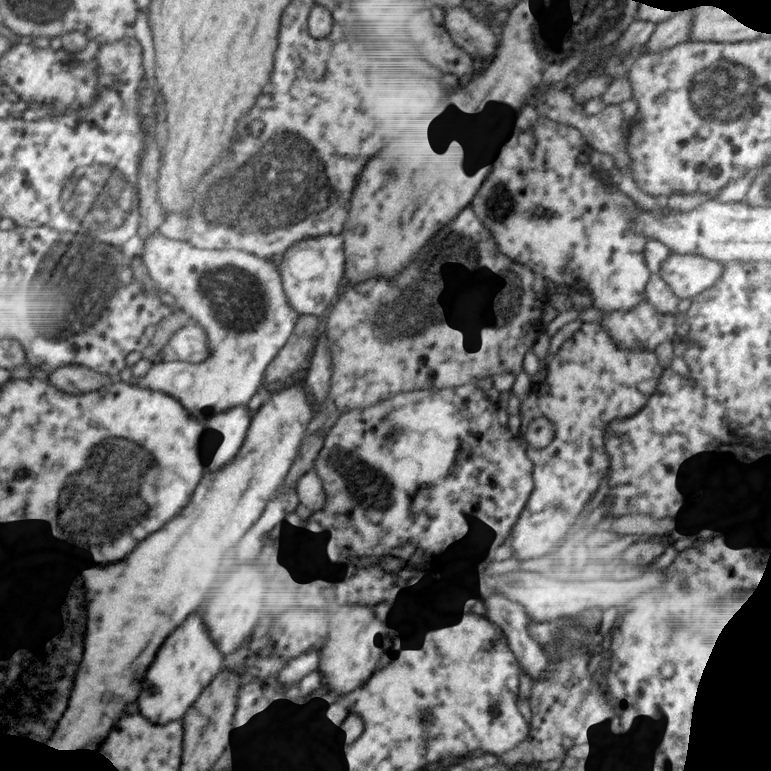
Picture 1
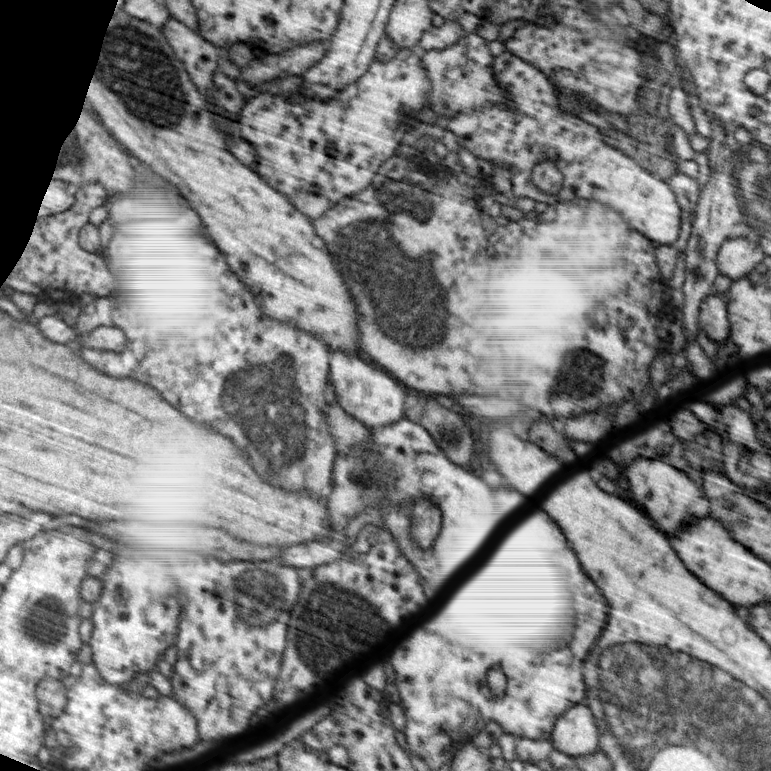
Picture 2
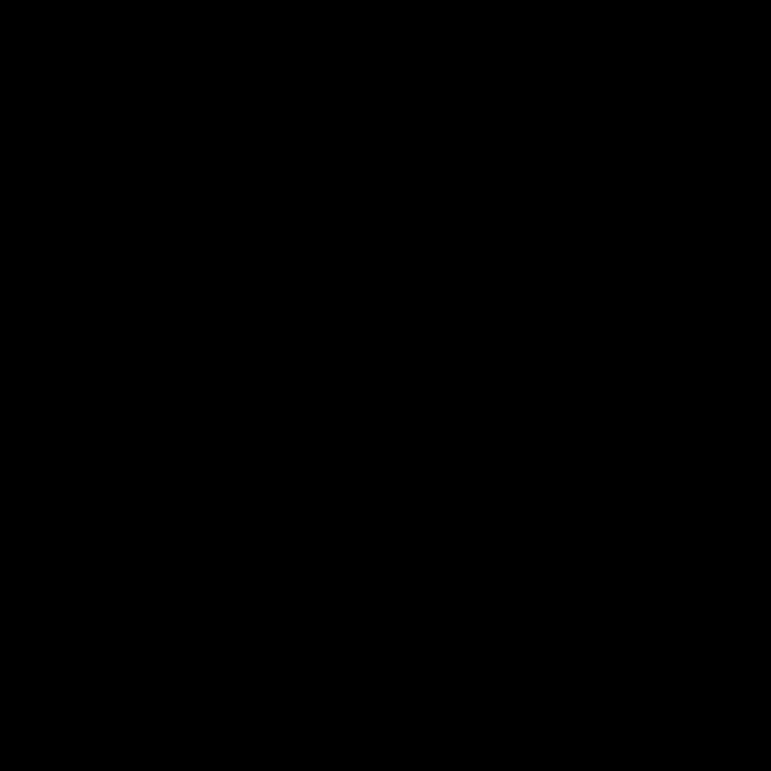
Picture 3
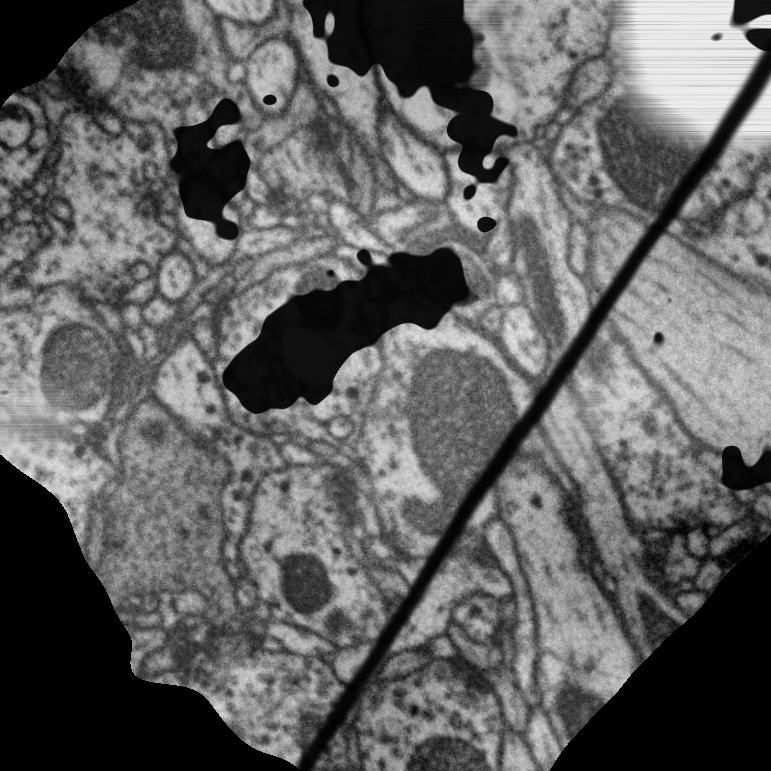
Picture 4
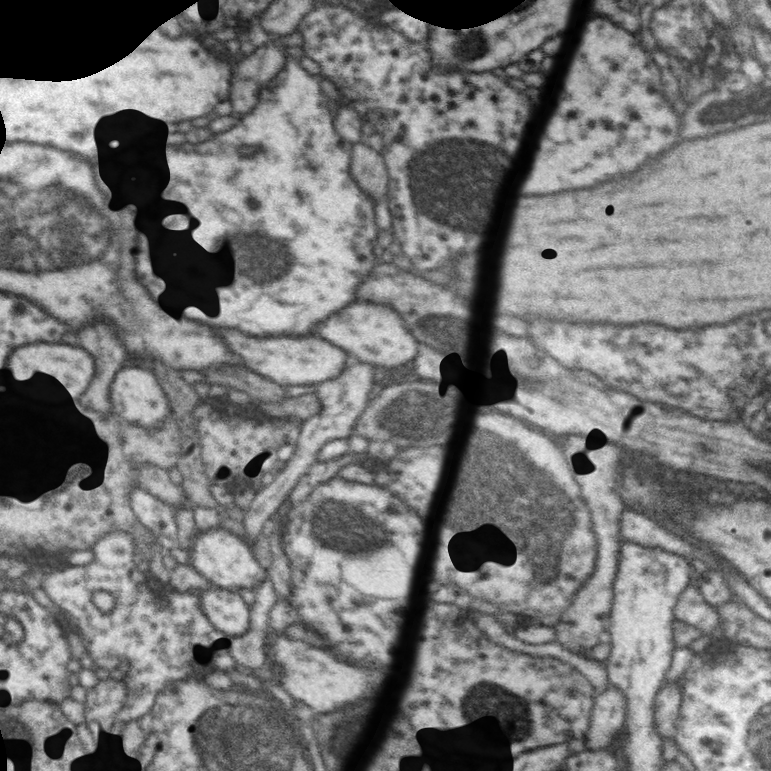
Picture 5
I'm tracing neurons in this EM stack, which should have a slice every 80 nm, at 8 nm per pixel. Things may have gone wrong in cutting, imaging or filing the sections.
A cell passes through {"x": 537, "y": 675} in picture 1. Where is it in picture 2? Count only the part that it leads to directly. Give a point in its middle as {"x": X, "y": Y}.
{"x": 736, "y": 257}

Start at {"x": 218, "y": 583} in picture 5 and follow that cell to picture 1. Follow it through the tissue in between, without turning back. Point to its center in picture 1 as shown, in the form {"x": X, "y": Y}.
{"x": 354, "y": 643}

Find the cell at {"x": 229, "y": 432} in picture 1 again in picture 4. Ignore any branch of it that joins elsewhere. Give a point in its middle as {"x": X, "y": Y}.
{"x": 417, "y": 166}

